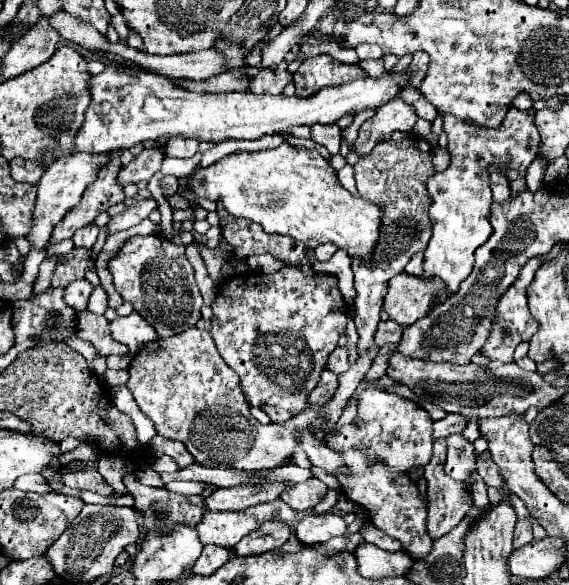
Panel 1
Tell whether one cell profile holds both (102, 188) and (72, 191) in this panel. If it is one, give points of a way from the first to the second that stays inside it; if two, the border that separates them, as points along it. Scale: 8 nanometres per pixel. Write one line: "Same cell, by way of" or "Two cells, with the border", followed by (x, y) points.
Two cells, with the border (54, 226), (74, 206), (78, 205), (88, 186), (91, 186), (92, 182), (96, 181), (101, 167), (106, 166), (109, 159), (111, 159), (111, 153)

